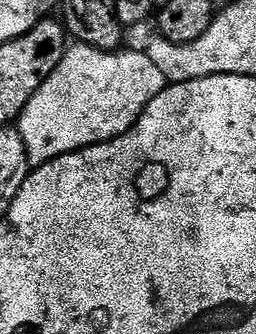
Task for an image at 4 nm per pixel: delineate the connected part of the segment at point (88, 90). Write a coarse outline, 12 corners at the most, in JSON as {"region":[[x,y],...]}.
{"region":[[69,46],[18,120],[28,162],[108,143],[166,82],[143,50]]}

